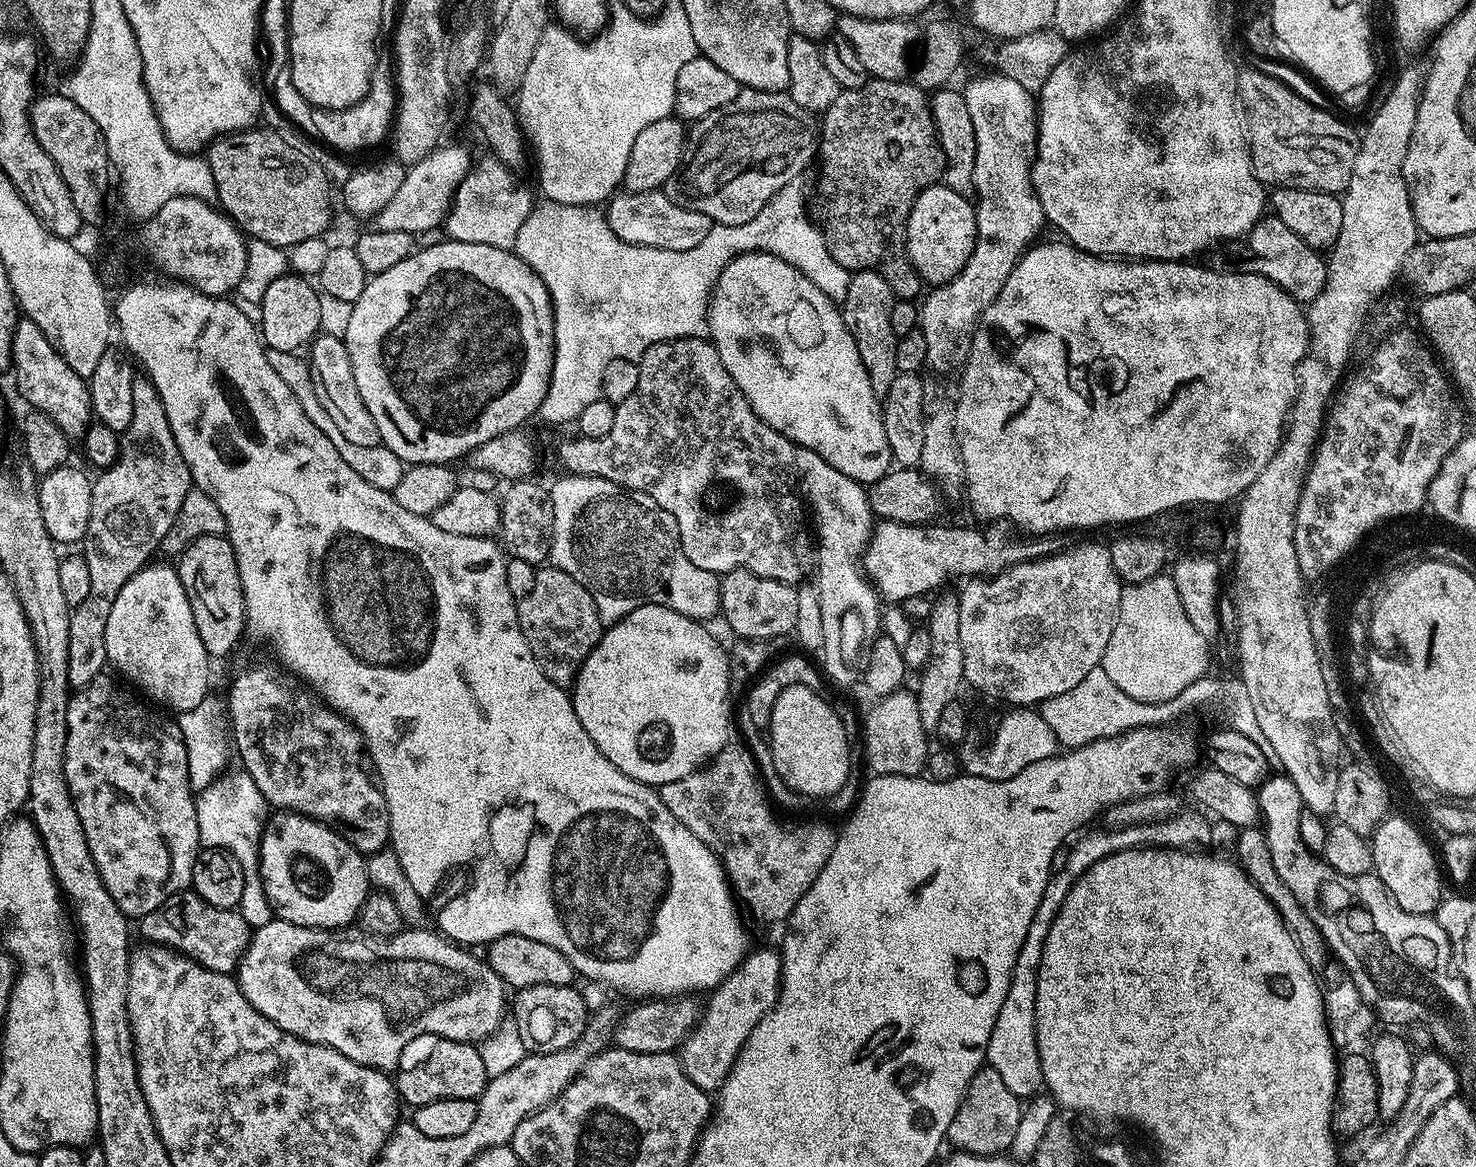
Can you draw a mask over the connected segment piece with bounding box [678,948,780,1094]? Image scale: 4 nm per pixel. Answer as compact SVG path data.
M768 948L749 951L744 961L707 997L700 1022L678 1049L682 1070L703 1092L719 1093L746 1038L765 1014L772 1011L780 993L780 953Z

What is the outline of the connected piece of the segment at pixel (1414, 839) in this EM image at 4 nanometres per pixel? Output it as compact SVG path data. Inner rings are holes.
M1392 814L1372 833L1370 845L1373 854L1372 872L1384 883L1394 902L1398 902L1402 910L1410 910L1410 914L1433 915L1442 899L1442 868L1438 863L1437 853L1432 853L1423 834L1410 821Z

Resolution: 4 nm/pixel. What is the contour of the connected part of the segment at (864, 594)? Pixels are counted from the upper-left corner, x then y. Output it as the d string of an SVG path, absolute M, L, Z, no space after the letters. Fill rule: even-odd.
M797 447L794 470L799 495L810 513L818 541L814 552L814 589L822 610L823 651L866 654L872 641L882 632L882 601L862 567L874 527L865 485L854 478L846 478L846 474L834 470L822 454L814 454L814 450L809 448Z

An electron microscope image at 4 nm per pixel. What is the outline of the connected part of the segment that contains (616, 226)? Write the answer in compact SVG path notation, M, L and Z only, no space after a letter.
M620 190L607 201L610 230L622 242L634 246L654 246L658 250L690 250L710 234L713 222L698 210L686 210L668 197L667 191L629 192Z

